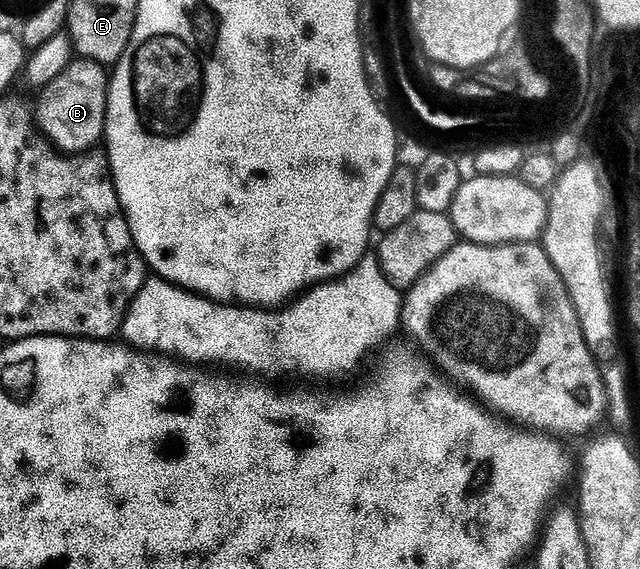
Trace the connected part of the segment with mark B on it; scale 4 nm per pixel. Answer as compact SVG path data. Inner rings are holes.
M76 58L66 70L62 70L62 74L58 74L58 78L54 78L54 82L42 89L34 120L53 149L64 154L88 154L96 148L96 143L104 140L109 83L109 73L101 65Z

